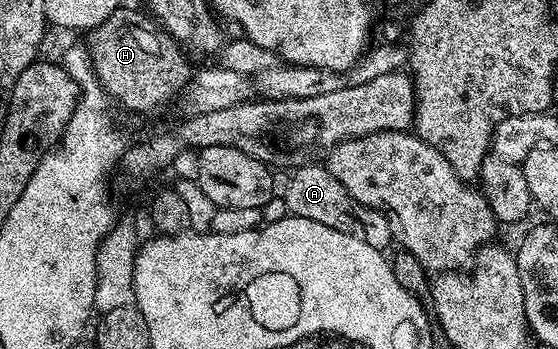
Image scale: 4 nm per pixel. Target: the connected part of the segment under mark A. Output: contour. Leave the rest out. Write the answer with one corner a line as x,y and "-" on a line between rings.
312,162
293,168
285,199
291,215
308,217
308,221
320,221
320,225
328,225
328,229
340,229
340,233
360,237
360,241
368,241
368,245
379,249
391,246
390,226
385,217
371,207
356,202
348,189
344,189
344,185
340,185
340,181
336,181
336,177
332,177
324,165

